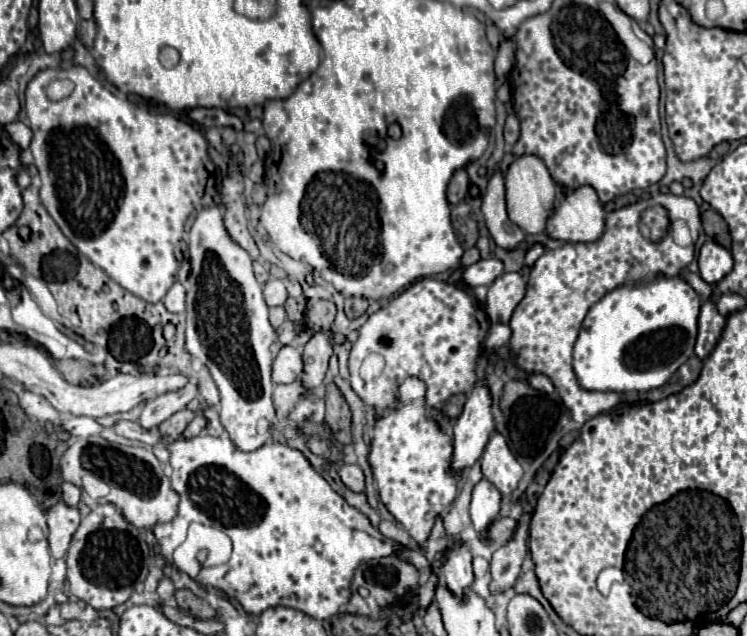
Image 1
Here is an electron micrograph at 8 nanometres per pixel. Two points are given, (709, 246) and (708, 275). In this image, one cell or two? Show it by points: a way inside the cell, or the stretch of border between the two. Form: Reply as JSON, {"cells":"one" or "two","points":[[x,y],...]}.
{"cells":"one","points":[[702,260]]}

